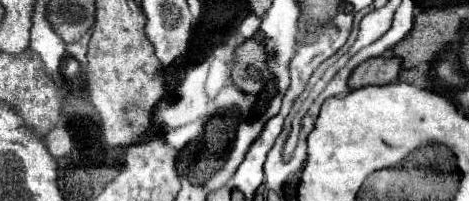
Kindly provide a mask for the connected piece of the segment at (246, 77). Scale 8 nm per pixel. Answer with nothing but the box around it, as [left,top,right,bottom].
[233,38,269,94]

